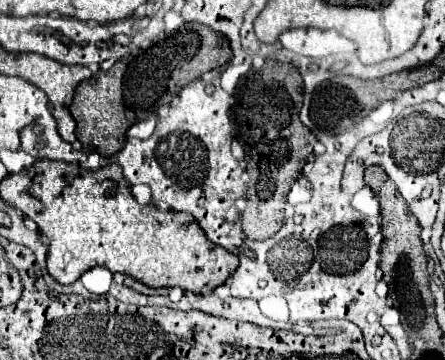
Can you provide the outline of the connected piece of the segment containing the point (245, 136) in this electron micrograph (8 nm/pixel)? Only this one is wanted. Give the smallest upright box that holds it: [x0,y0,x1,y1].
[232,59,316,239]

